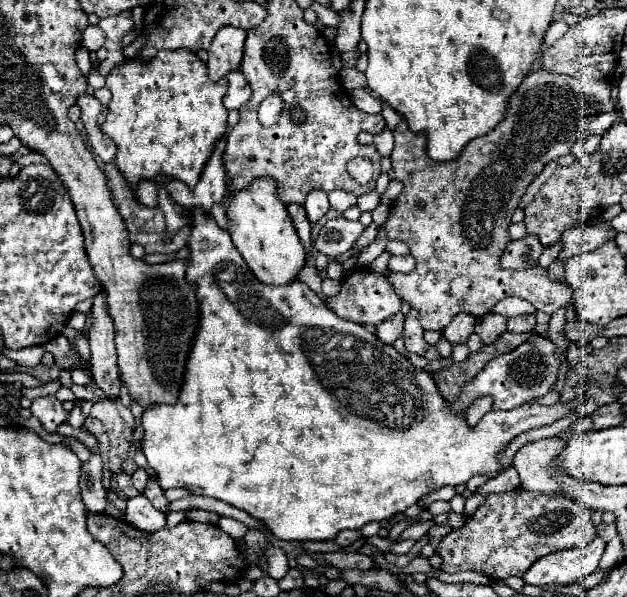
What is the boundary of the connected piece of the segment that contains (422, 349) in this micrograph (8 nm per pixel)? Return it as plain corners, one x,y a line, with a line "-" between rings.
411,308
409,314
407,314
405,330
403,330
403,340
405,340
405,348
409,352
425,356
427,360
439,360
439,352
435,350
435,346
429,346
423,340
423,328
419,324
419,312
415,308

